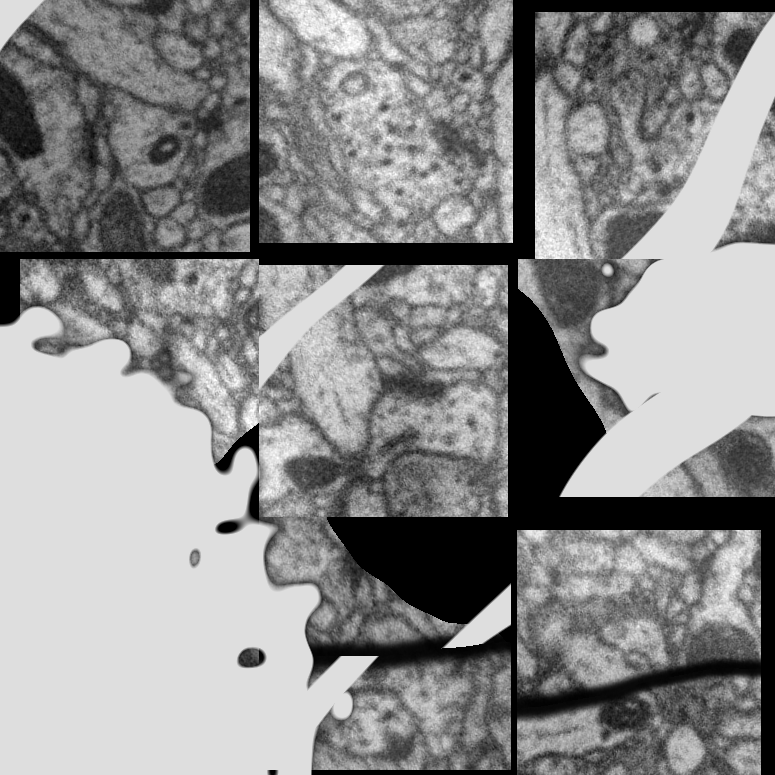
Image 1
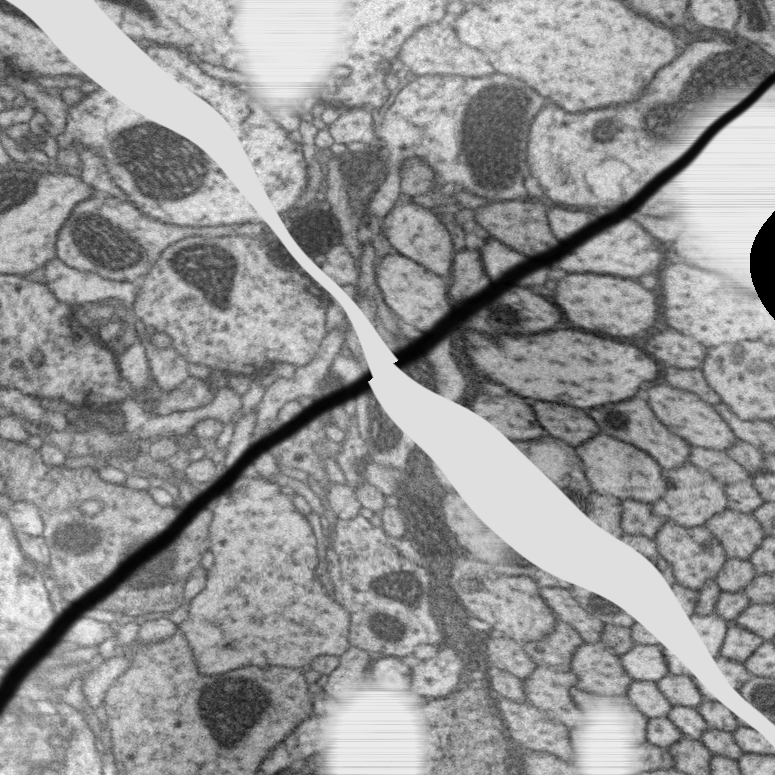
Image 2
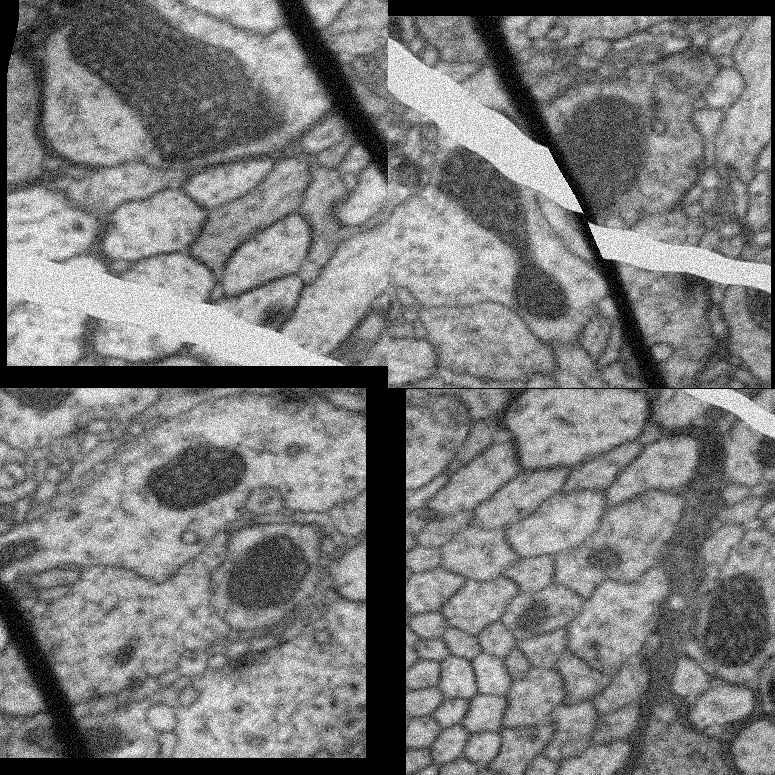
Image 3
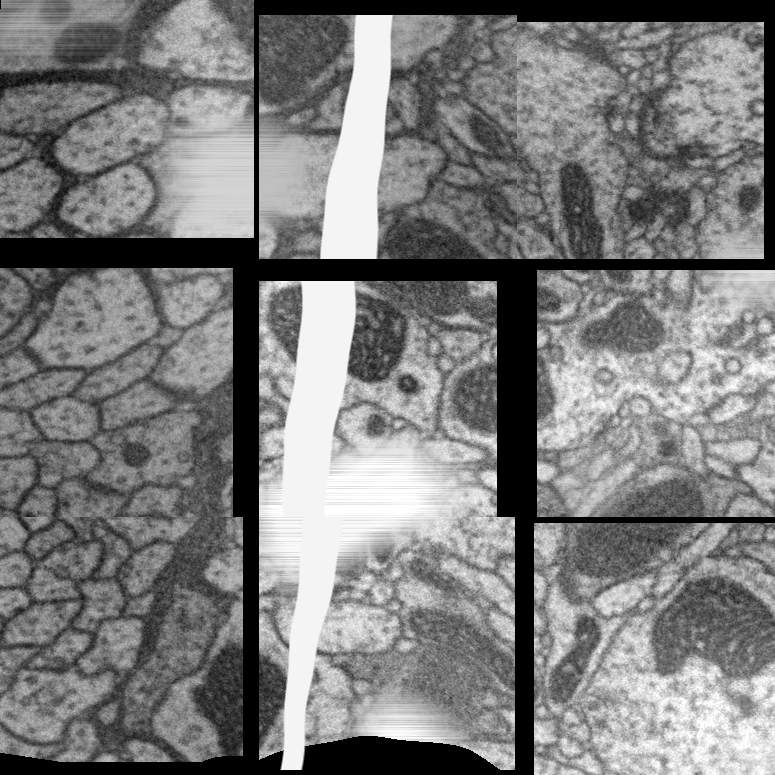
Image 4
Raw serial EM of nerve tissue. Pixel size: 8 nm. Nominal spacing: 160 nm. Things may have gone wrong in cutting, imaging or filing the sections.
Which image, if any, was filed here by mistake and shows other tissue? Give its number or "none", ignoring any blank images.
1

